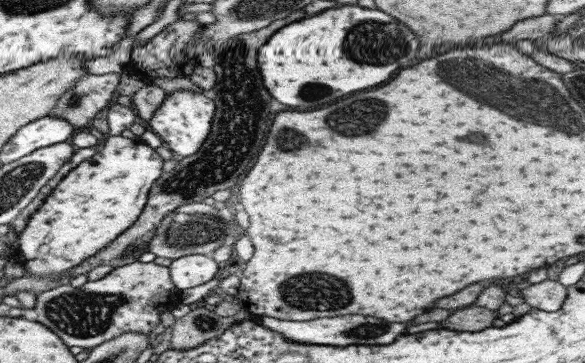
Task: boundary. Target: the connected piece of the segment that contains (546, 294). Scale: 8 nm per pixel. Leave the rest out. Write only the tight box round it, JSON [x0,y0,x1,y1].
[522,280,566,313]

